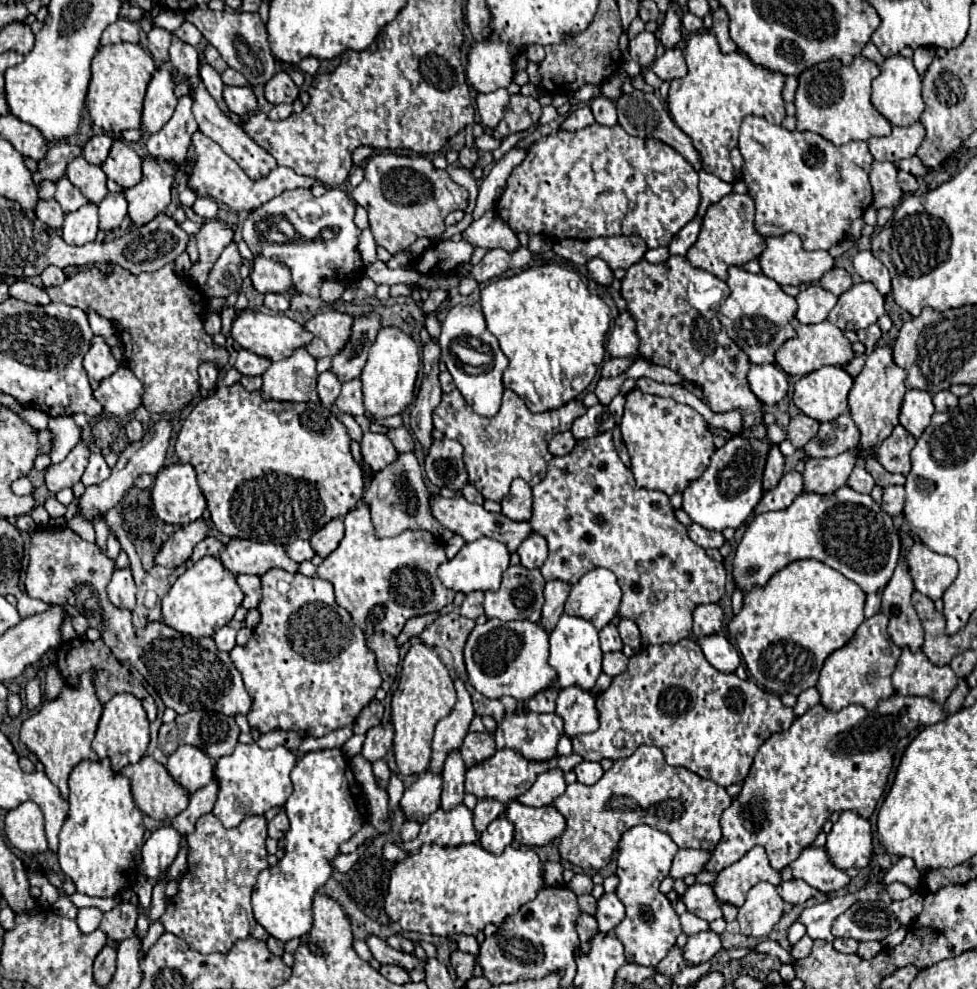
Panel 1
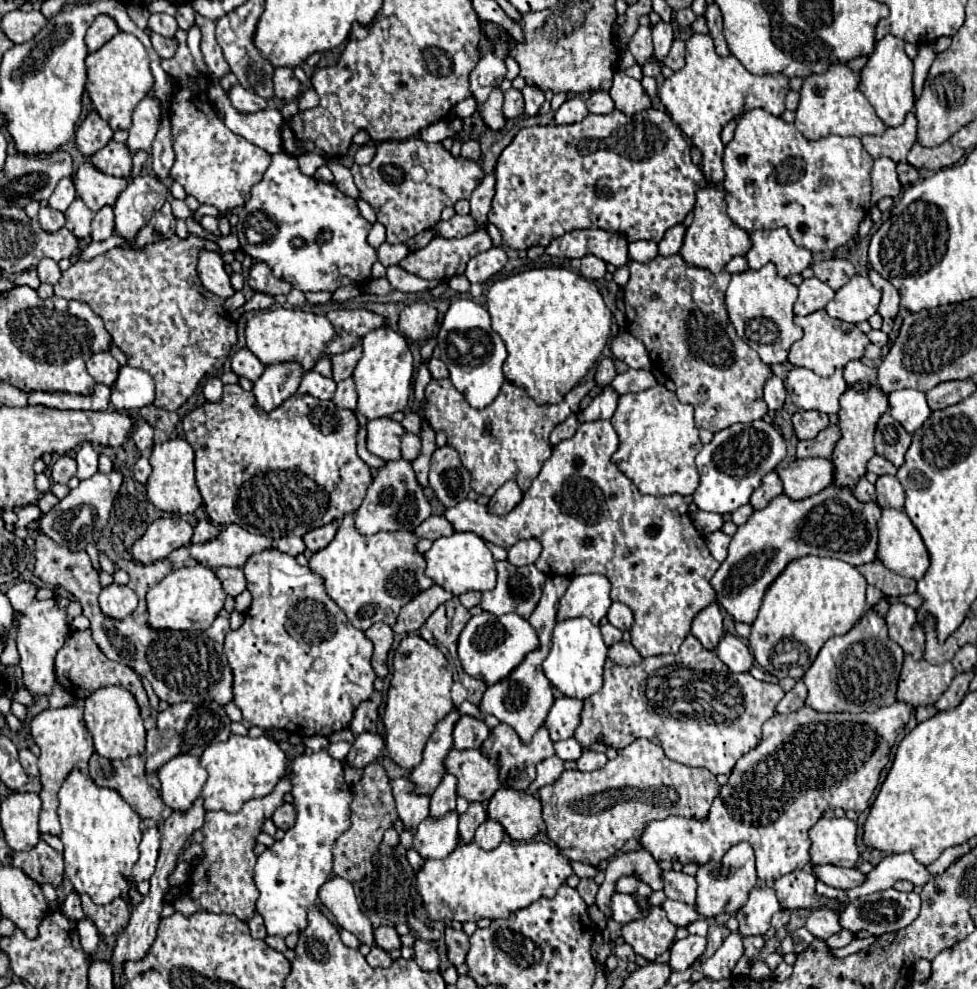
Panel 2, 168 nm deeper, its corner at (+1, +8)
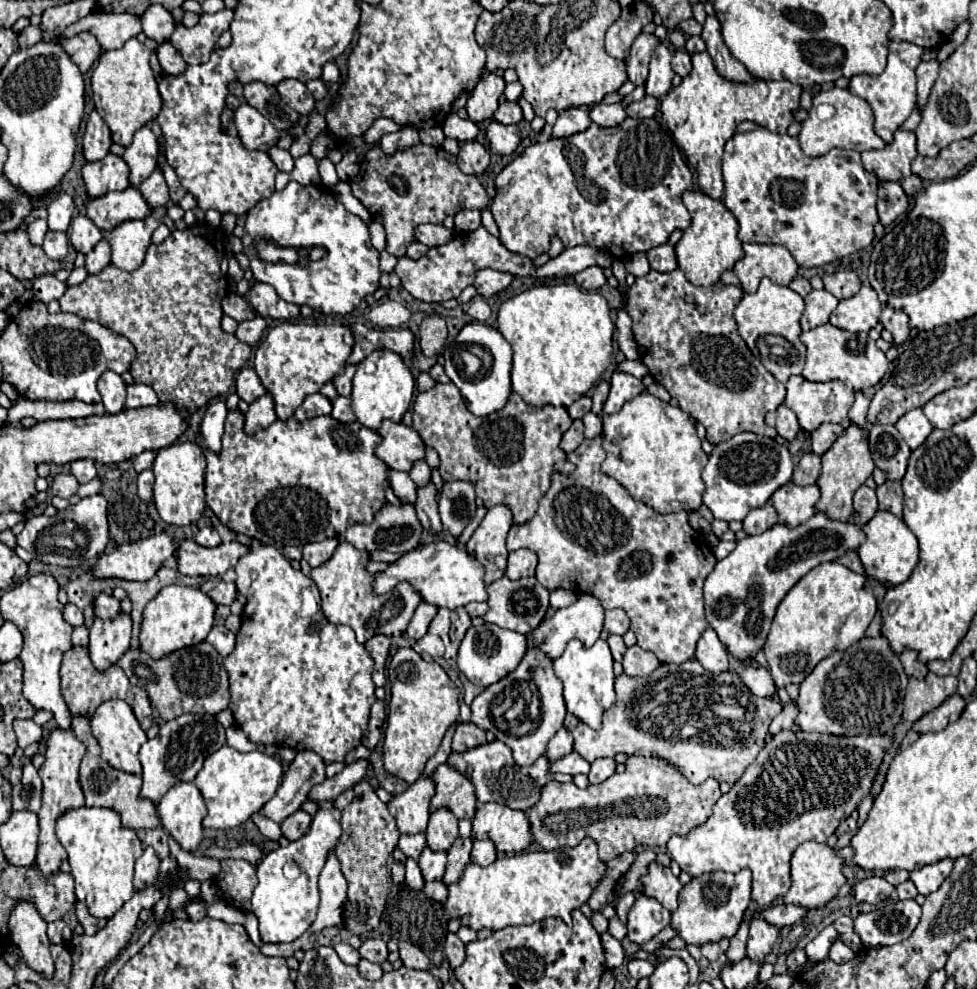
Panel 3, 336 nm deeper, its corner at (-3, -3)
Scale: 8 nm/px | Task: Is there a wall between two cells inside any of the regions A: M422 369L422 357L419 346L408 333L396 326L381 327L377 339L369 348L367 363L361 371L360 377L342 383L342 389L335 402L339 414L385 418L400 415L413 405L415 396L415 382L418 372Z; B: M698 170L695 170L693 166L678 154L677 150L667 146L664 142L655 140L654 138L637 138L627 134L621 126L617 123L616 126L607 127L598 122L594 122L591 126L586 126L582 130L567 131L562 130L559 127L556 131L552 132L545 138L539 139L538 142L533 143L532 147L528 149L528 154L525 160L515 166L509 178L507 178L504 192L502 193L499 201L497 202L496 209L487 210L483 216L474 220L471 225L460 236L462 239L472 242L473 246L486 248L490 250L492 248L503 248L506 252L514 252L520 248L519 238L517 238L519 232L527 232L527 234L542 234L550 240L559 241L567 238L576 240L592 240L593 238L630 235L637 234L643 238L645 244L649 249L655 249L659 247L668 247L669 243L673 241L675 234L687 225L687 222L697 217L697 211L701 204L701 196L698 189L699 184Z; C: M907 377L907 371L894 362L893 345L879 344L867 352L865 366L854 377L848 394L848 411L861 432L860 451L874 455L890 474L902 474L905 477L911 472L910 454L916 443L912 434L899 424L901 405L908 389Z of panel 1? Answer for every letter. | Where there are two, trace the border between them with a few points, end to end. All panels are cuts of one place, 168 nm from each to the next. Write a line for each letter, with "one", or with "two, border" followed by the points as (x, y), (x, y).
A: two, border (360, 377), (362, 402), (366, 413)
B: two, border (496, 209), (496, 213), (516, 233)
C: two, border (898, 424), (873, 449), (874, 454)

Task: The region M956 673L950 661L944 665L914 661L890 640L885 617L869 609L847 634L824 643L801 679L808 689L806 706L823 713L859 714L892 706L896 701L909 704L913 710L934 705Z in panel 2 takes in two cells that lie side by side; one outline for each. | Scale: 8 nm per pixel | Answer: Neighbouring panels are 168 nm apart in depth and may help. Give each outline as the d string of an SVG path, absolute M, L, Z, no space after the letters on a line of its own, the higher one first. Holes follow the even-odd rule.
M869 609L847 634L830 638L824 643L818 656L801 678L808 689L805 705L817 712L851 714L871 713L892 706L897 701L896 691L904 658L905 653L900 646L888 636L885 617Z
M905 654L897 685L897 701L909 704L913 710L934 705L956 673L950 661L944 665L932 665L926 660L914 661L910 654Z

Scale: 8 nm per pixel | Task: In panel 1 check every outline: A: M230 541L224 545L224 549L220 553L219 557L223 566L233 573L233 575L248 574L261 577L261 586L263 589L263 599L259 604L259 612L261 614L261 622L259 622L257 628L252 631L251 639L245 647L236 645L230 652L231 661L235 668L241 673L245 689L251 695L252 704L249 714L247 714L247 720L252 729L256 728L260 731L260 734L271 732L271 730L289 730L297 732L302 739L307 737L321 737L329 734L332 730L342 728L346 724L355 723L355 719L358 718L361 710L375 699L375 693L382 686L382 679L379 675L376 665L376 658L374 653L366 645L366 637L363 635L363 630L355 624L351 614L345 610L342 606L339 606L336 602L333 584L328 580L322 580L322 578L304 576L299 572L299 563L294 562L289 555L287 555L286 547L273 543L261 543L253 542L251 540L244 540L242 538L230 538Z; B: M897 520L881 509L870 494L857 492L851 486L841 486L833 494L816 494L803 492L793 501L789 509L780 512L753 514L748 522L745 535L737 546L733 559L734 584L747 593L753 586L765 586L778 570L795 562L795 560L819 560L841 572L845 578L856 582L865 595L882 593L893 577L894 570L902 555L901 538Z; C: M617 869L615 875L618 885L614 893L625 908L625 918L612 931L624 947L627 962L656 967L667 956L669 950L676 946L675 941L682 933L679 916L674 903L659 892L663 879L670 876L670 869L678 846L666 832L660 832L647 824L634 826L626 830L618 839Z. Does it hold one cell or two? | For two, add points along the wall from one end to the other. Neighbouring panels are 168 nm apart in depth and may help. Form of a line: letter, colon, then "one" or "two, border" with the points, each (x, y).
A: two, border (298, 572), (291, 573), (284, 569), (272, 568), (260, 576)
B: one
C: one

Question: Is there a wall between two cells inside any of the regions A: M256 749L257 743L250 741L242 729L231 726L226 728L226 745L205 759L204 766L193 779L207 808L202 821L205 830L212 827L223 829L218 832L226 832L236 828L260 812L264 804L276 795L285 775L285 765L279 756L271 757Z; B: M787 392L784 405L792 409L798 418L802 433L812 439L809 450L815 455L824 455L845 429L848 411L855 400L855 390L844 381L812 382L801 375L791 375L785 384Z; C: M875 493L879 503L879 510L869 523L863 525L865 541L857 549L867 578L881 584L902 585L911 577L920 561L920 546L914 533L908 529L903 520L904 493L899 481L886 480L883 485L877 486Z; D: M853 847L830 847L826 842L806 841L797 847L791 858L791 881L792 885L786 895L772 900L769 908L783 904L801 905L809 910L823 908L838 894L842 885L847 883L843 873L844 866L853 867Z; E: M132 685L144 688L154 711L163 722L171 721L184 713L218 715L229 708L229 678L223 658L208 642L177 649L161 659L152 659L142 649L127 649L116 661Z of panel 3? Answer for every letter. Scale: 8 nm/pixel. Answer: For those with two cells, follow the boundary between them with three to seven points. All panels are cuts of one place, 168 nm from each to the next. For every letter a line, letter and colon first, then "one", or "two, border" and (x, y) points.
A: two, border (226, 744), (241, 751), (255, 750)
B: two, border (843, 423), (824, 421), (806, 433)
C: two, border (878, 510), (888, 510), (902, 518)
D: one
E: one

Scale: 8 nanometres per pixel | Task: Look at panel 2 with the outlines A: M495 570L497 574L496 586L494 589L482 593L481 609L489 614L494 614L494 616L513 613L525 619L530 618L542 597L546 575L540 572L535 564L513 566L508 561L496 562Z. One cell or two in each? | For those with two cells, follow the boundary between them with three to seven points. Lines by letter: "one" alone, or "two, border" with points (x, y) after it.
A: one

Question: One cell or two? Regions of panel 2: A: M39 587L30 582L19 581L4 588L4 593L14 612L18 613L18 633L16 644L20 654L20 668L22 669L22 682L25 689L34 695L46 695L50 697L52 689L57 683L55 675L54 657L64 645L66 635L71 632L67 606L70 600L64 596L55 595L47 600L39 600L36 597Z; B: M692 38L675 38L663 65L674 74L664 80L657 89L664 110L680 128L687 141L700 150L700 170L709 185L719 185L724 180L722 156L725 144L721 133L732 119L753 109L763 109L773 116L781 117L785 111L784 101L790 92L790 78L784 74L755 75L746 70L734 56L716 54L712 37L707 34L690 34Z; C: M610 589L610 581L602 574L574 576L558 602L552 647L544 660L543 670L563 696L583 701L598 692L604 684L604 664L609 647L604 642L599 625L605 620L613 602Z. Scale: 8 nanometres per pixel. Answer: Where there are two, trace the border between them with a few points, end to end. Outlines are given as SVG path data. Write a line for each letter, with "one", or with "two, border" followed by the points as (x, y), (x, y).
A: one
B: two, border (686, 38), (684, 41), (684, 65), (674, 71)
C: two, border (557, 622), (571, 617), (582, 616), (587, 617), (594, 624), (598, 625)

